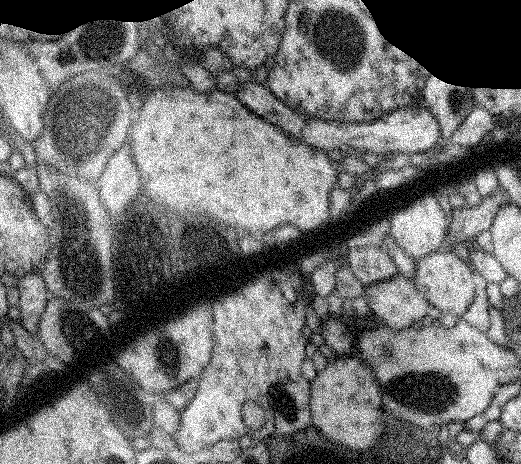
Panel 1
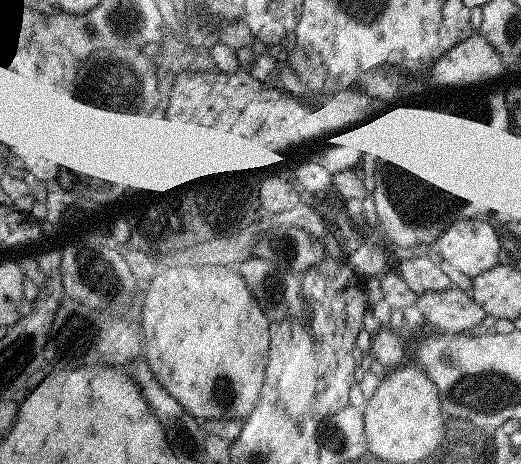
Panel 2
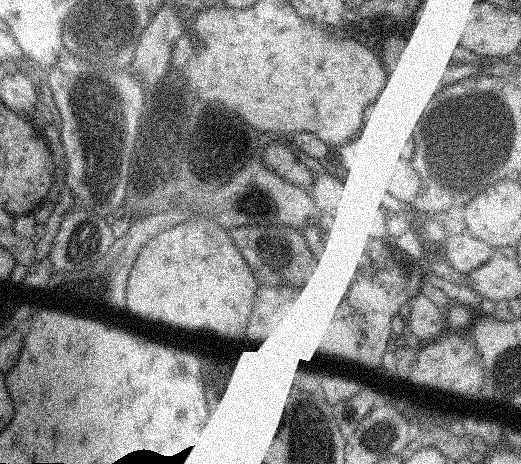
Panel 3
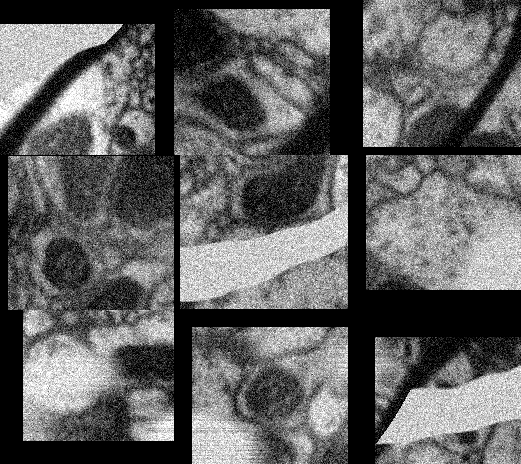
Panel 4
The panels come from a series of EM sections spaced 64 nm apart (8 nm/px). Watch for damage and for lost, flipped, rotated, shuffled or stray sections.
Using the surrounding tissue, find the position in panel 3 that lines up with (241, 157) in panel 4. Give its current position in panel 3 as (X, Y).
(59, 260)

